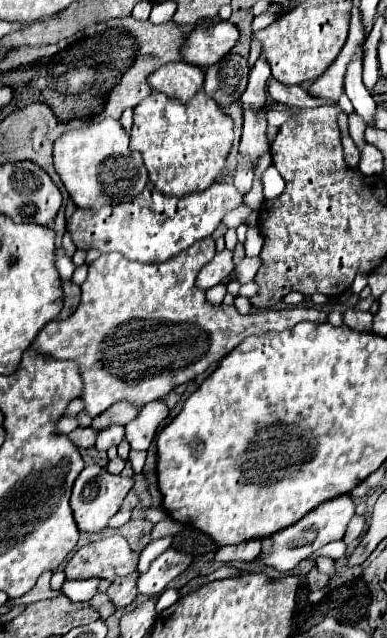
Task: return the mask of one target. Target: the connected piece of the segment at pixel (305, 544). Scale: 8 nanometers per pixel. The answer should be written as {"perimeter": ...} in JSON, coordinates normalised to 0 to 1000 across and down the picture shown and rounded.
{"perimeter":[[[876,777],[866,784],[850,784],[845,790],[824,790],[824,796],[809,796],[783,815],[773,815],[773,821],[757,821],[731,834],[711,834],[711,840],[700,840],[700,850],[705,850],[700,862],[674,865],[654,881],[711,890],[716,897],[752,897],[767,890],[778,878],[798,875],[809,865],[819,865],[840,853],[860,846],[881,846],[912,806],[917,806],[917,787],[902,777]]]}

